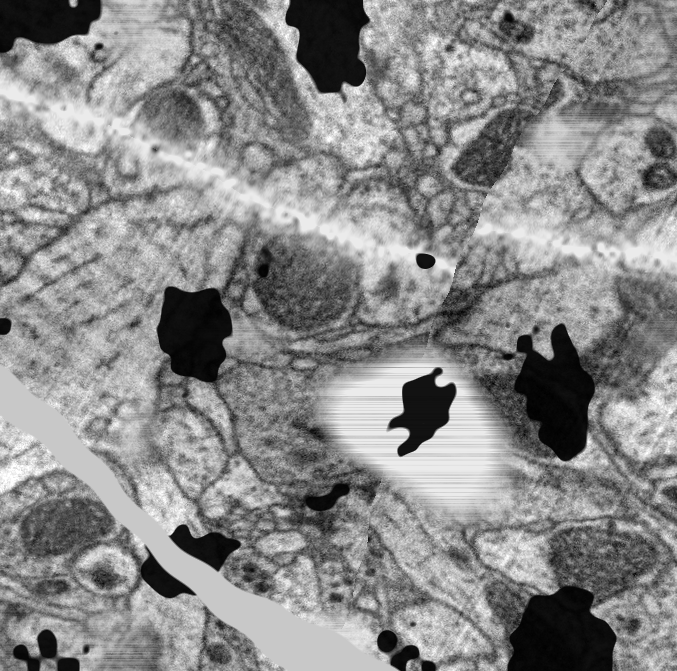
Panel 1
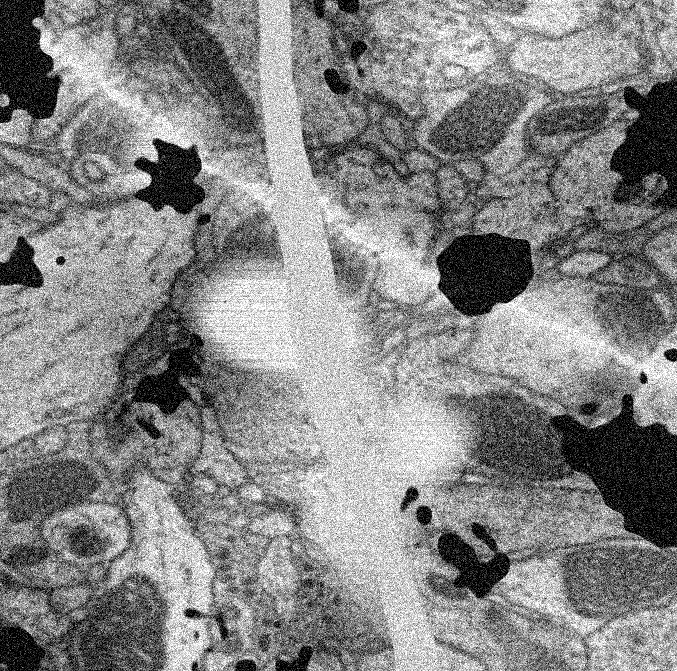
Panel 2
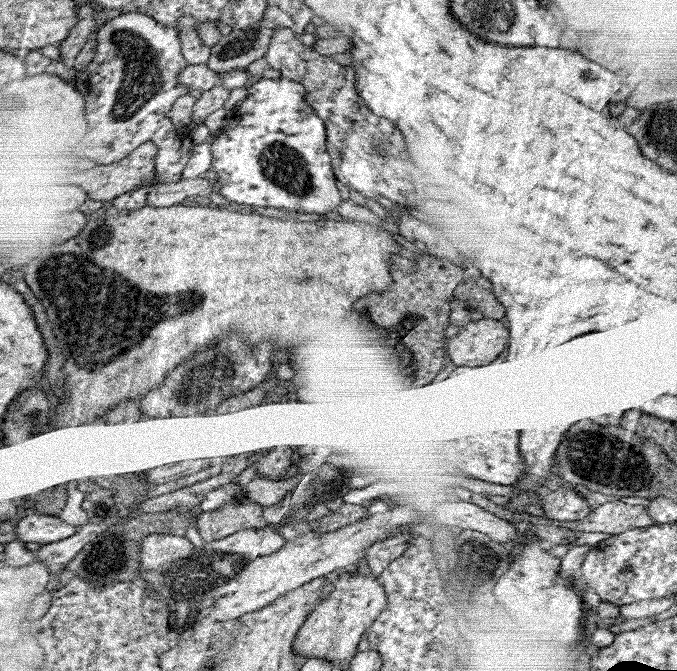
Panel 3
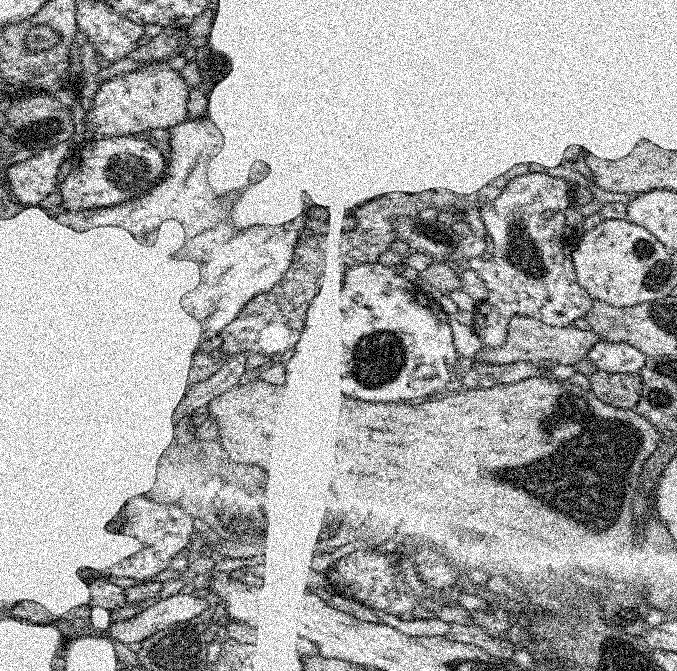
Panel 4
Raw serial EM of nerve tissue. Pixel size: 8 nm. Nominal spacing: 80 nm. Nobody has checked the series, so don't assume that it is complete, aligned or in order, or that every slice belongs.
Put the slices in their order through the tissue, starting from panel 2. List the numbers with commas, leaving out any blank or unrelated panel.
2, 1, 3, 4

